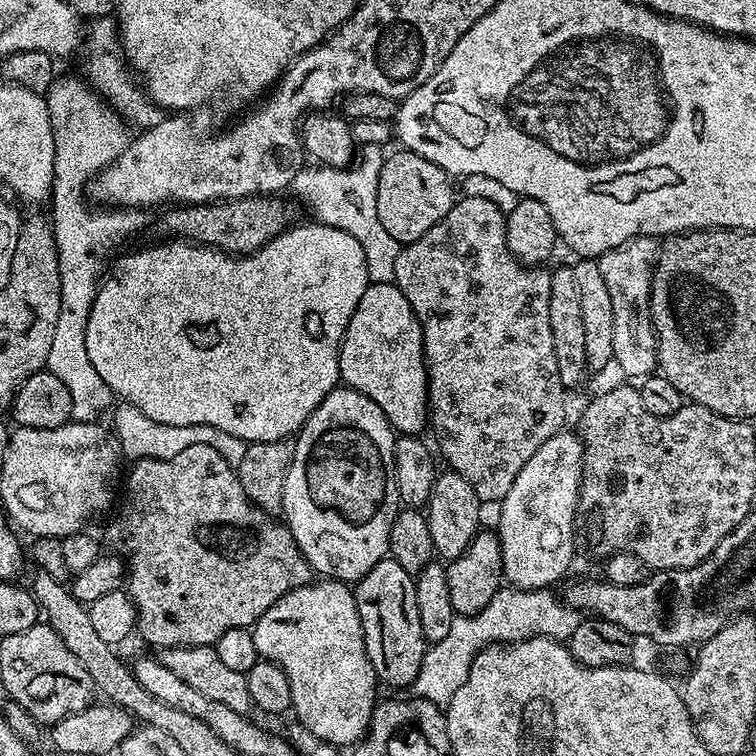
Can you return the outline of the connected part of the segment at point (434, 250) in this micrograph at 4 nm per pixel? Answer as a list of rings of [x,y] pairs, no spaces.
[[[464,196],[453,203],[452,209],[422,238],[401,247],[398,258],[394,262],[394,283],[402,294],[406,294],[406,302],[414,310],[422,330],[424,343],[424,365],[428,368],[428,414],[430,417],[430,432],[436,435],[435,447],[440,447],[439,455],[451,471],[456,472],[474,490],[474,494],[482,502],[499,502],[503,500],[506,490],[514,486],[514,478],[518,478],[518,470],[530,462],[534,450],[546,442],[554,433],[561,431],[564,424],[564,383],[558,378],[558,362],[554,358],[554,334],[550,330],[550,282],[552,272],[544,266],[529,266],[514,258],[510,246],[506,242],[506,213],[494,202],[486,202],[486,198]]]

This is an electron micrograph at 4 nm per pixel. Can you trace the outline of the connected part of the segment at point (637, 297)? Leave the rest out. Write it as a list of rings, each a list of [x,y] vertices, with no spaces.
[[[631,236],[622,246],[614,246],[599,256],[602,279],[606,282],[606,290],[610,293],[610,303],[614,305],[614,350],[612,359],[615,367],[620,367],[628,376],[643,378],[657,371],[656,363],[656,331],[652,329],[652,318],[648,311],[650,294],[652,293],[652,270],[656,263],[658,240],[654,236]]]

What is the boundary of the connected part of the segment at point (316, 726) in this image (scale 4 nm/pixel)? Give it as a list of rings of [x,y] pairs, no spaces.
[[[320,578],[310,584],[303,584],[287,592],[270,610],[262,614],[252,625],[254,646],[261,661],[268,661],[282,668],[289,678],[291,711],[304,728],[309,728],[318,738],[337,746],[355,745],[364,739],[372,726],[377,711],[376,686],[378,679],[374,666],[367,656],[363,636],[363,622],[360,620],[355,591],[345,581]]]

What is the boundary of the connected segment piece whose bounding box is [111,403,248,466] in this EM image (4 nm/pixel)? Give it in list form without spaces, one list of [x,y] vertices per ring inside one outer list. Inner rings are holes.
[[[121,403],[111,413],[112,420],[116,423],[114,435],[120,444],[120,451],[125,457],[129,456],[129,461],[138,460],[165,460],[174,458],[174,454],[182,454],[186,446],[214,446],[222,458],[233,466],[239,466],[242,458],[246,455],[248,444],[242,438],[234,438],[234,434],[226,434],[209,424],[191,424],[190,426],[166,426],[154,422],[154,418],[146,418],[137,408],[132,408],[126,403]],[[120,407],[120,409],[118,409]],[[117,411],[117,412],[116,412]],[[116,412],[116,413],[115,413]]]

